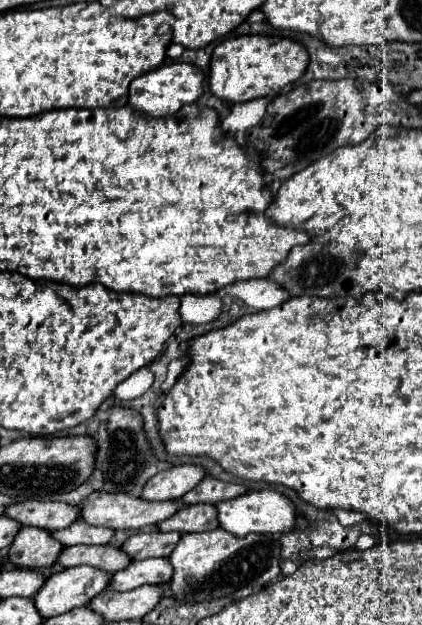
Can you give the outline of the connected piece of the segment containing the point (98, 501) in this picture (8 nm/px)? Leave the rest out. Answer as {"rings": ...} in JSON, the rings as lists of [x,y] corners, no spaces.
{"rings":[[[91,493],[81,501],[79,507],[79,517],[81,521],[93,525],[93,527],[109,527],[109,529],[143,529],[149,525],[157,525],[165,519],[169,519],[177,511],[175,501],[143,501],[139,497],[129,497],[125,493]]]}

